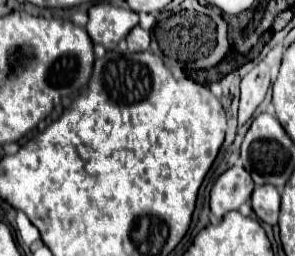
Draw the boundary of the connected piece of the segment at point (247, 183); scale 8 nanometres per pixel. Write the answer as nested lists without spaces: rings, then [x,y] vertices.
[[[234,165],[226,169],[210,191],[210,210],[214,217],[222,219],[228,211],[238,211],[246,217],[255,217],[249,200],[251,198],[254,181],[248,171]]]

